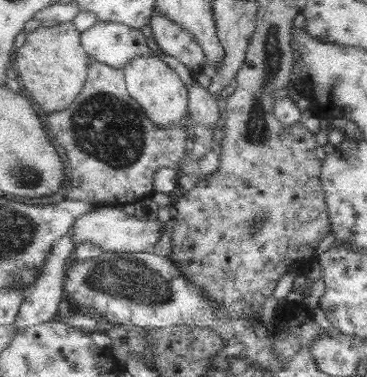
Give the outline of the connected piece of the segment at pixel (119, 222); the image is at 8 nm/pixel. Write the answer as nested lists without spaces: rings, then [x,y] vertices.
[[[107,205],[90,212],[89,214],[81,215],[75,223],[71,235],[73,235],[75,243],[80,245],[87,241],[94,245],[99,245],[104,251],[112,253],[136,253],[148,252],[152,247],[160,241],[162,237],[162,222],[158,220],[140,221],[135,216],[130,216],[125,213],[120,206]]]

